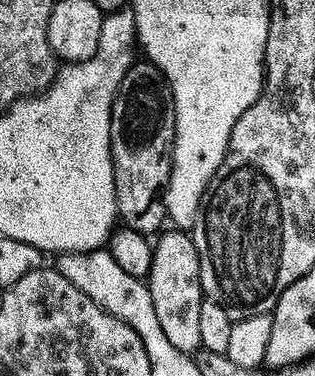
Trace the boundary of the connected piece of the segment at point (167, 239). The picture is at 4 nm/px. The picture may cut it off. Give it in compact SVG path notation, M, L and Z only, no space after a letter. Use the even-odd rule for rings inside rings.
M168 228L155 239L146 285L150 300L154 300L154 312L158 315L158 324L162 324L162 333L174 348L178 348L178 352L195 355L201 349L202 340L198 312L206 299L200 288L200 257L192 243L191 233Z

